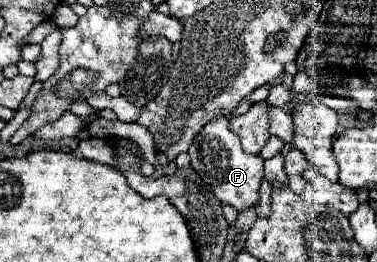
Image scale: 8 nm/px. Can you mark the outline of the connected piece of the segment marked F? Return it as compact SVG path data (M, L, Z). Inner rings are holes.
M217 117L211 123L207 123L187 153L191 157L191 167L211 187L213 195L221 203L231 205L237 211L257 207L259 189L261 189L261 181L263 181L263 157L261 155L249 155L241 149L241 141L229 129L227 117Z

